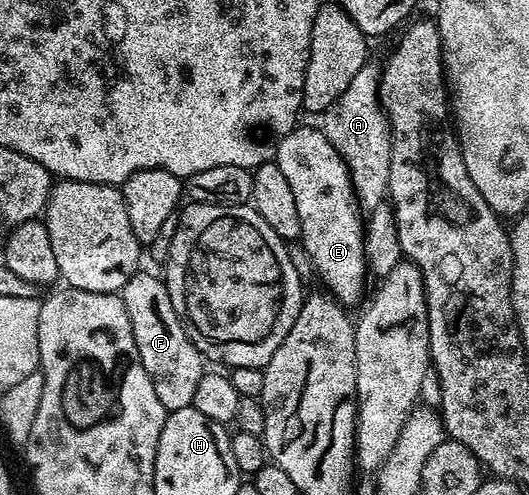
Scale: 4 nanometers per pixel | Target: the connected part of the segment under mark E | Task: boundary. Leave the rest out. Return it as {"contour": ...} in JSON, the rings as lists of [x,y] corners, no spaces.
{"contour":[[[301,124],[282,139],[276,149],[275,162],[294,190],[294,203],[300,220],[299,240],[312,256],[312,265],[324,280],[323,288],[345,307],[359,306],[364,293],[364,229],[362,209],[348,165],[326,139],[324,130]]]}

